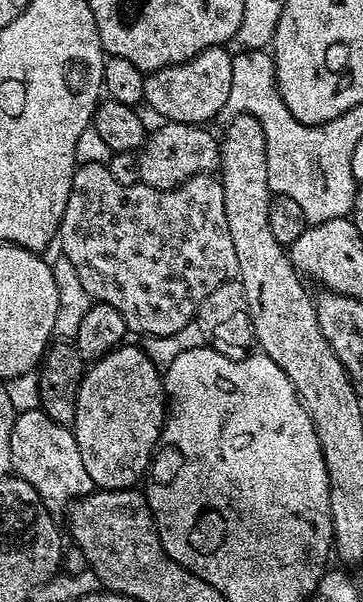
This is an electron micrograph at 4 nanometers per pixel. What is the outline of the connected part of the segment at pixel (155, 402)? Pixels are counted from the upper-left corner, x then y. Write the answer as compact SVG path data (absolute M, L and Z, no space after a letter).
M128 344L95 362L85 372L78 391L74 426L78 451L82 451L82 464L93 486L101 490L131 489L137 484L156 449L164 413L166 417L166 385L161 370L141 346Z

